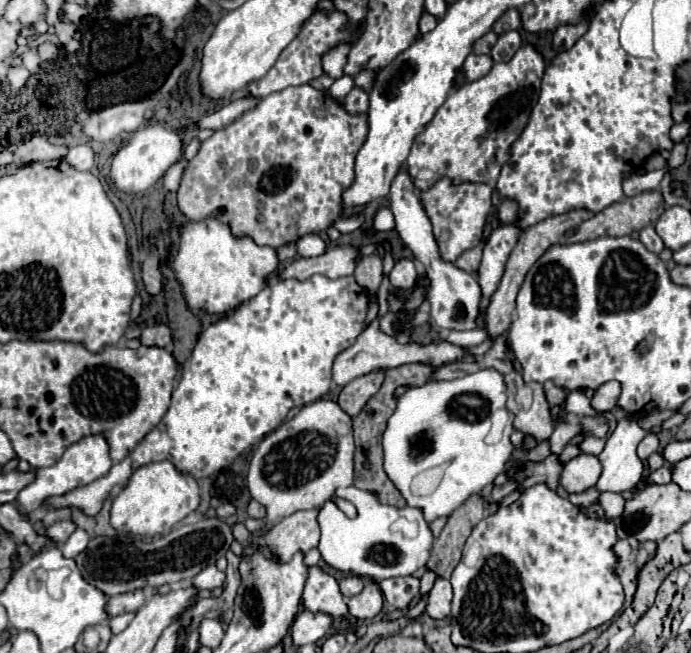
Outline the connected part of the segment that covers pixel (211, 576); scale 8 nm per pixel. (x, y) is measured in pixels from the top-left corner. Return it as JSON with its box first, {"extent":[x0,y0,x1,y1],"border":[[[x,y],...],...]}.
{"extent":[190,564,226,590],"border":[[[212,564],[212,566],[206,566],[196,578],[192,578],[190,584],[196,586],[198,590],[204,590],[204,588],[212,590],[212,588],[222,588],[222,586],[224,586],[224,578],[226,578],[224,572],[220,572],[220,570]]]}

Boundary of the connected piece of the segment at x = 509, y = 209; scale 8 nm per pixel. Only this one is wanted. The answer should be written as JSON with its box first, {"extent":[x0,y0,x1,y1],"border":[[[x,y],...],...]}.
{"extent":[498,199,517,225],"border":[[[505,199],[501,202],[498,210],[499,225],[504,225],[512,222],[517,215],[517,202],[510,199]]]}

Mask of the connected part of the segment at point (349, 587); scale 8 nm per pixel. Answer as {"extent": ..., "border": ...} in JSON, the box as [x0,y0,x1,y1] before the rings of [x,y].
{"extent":[340,576,364,598],"border":[[[346,576],[346,578],[340,582],[340,592],[342,592],[346,598],[350,598],[350,596],[354,596],[354,594],[360,594],[362,588],[364,588],[364,582],[362,582],[362,578],[358,578],[358,576]]]}

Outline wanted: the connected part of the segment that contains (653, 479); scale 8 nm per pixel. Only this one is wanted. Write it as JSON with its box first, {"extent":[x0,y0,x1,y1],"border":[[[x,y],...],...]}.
{"extent":[644,466,670,486],"border":[[[662,466],[662,468],[654,470],[654,472],[650,472],[644,482],[646,482],[648,486],[650,486],[650,484],[668,484],[668,482],[670,482],[670,468],[668,468],[668,466]]]}

